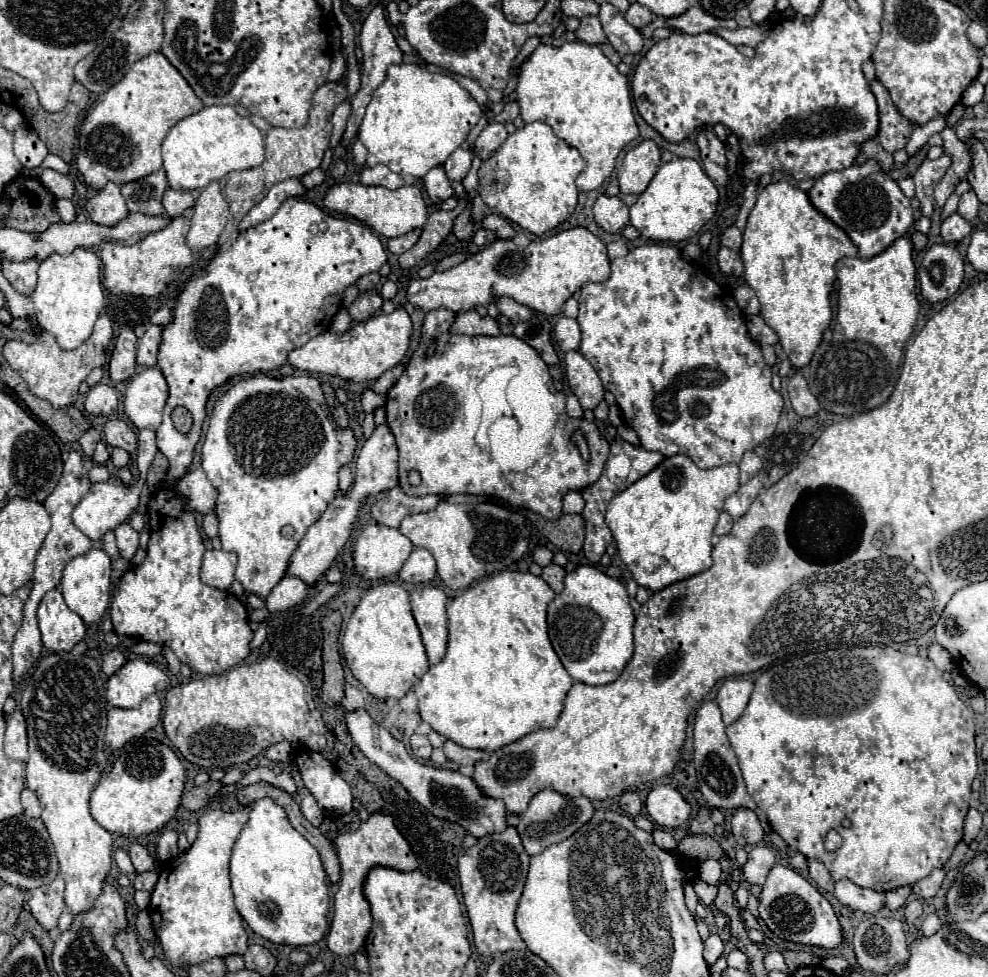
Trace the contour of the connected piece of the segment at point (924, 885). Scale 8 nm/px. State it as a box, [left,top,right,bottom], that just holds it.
[911,868,947,898]

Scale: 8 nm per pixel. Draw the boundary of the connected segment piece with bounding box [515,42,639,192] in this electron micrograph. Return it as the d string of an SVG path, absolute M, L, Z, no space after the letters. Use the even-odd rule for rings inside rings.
M567 42L563 46L551 46L551 44L539 44L535 52L523 62L519 72L519 82L515 88L517 104L521 108L523 122L547 122L557 138L563 138L569 146L577 148L587 162L585 170L577 176L577 188L579 190L595 190L599 188L605 178L611 176L615 168L615 160L619 152L639 136L635 118L633 118L632 98L630 85L625 76L619 74L619 70L609 62L609 58L601 52L599 46L583 44L583 42Z

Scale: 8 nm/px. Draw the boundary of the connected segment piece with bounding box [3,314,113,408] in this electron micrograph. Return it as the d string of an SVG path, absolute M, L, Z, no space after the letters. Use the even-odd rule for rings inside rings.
M101 314L99 320L95 322L93 334L87 338L87 342L83 342L75 350L63 350L51 334L41 332L33 344L15 342L15 340L7 342L3 346L3 356L7 358L11 368L27 380L27 384L29 384L29 388L35 396L49 400L55 408L65 408L65 406L71 406L77 400L79 384L87 378L87 374L93 368L99 368L99 366L105 364L105 360L107 360L105 358L105 348L109 346L111 336L113 336L111 320L109 320L107 314Z

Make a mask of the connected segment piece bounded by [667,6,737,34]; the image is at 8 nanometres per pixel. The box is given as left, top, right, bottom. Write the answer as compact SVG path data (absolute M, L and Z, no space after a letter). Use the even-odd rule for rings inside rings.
M691 6L685 14L679 14L679 16L673 16L673 18L667 18L667 24L687 32L687 34L701 34L701 32L709 32L717 26L723 26L723 28L729 28L729 30L735 30L737 24L735 20L717 20L713 18L711 14L707 14L703 8L699 6Z

